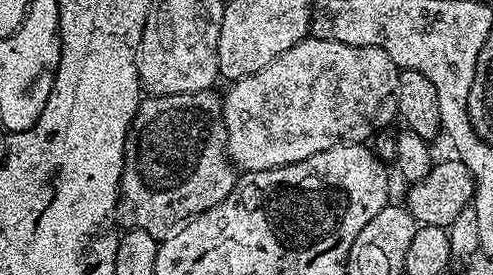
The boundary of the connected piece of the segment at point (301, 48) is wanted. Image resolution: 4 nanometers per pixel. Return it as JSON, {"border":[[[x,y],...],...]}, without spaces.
{"border":[[[308,35],[303,41],[296,43],[296,47],[288,47],[288,51],[284,51],[284,55],[272,59],[272,63],[268,63],[268,67],[233,82],[229,86],[230,90],[224,93],[222,97],[222,122],[226,128],[226,154],[239,170],[255,173],[265,169],[275,169],[281,165],[300,163],[300,159],[308,159],[320,151],[328,151],[328,147],[365,142],[367,140],[365,137],[372,136],[377,129],[384,128],[390,120],[395,120],[398,117],[399,72],[398,66],[392,63],[388,54],[376,47],[352,47],[348,43],[316,39]]]}

